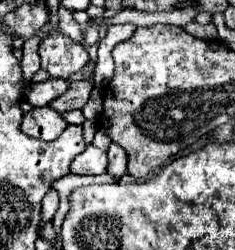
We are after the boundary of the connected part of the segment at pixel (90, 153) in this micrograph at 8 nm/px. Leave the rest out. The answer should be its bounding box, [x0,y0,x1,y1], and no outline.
[71,145,109,175]

